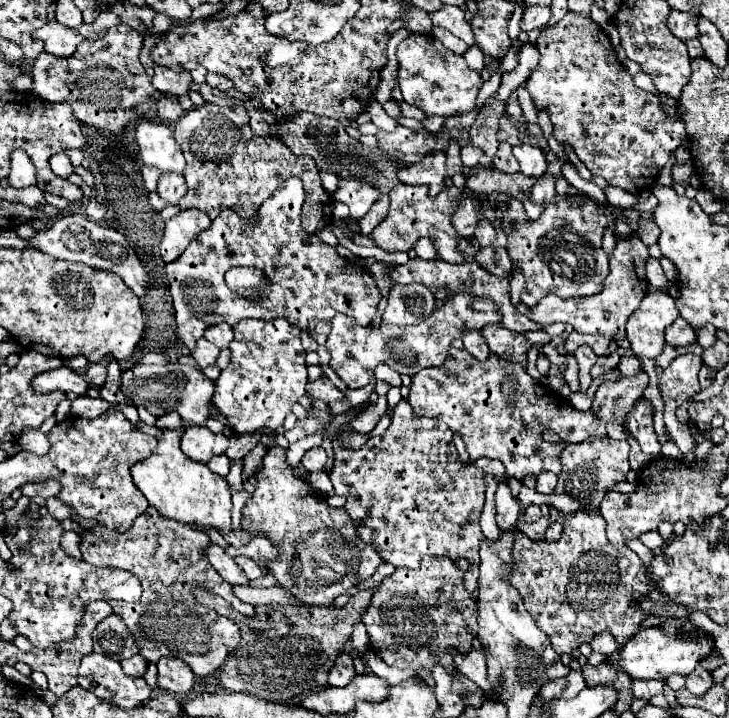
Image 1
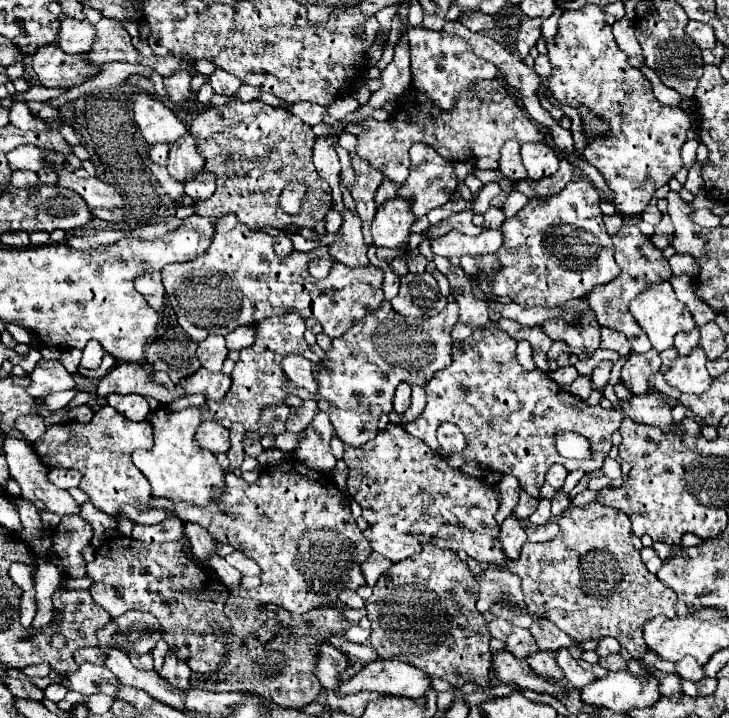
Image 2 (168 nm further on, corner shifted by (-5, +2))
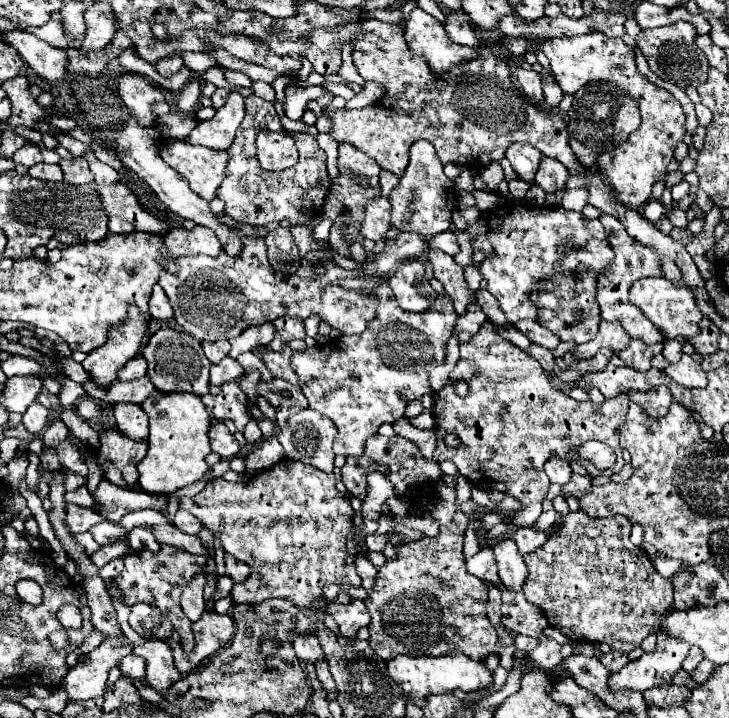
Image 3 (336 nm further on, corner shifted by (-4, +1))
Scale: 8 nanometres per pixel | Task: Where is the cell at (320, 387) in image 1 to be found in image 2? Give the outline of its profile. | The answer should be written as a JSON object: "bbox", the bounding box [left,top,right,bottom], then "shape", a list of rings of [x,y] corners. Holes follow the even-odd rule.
{"bbox":[283,355,317,393],"shape":[[[291,355],[283,359],[283,371],[295,385],[305,387],[311,393],[317,391],[317,365],[313,361],[301,355]]]}

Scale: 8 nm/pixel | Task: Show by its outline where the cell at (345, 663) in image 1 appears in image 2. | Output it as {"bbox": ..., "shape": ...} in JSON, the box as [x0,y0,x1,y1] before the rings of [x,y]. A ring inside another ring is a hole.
{"bbox":[315,645,349,691],"shape":[[[321,645],[315,673],[325,689],[333,691],[339,685],[339,675],[347,667],[349,667],[349,659],[345,657],[345,653],[341,653],[341,649],[333,645]]]}

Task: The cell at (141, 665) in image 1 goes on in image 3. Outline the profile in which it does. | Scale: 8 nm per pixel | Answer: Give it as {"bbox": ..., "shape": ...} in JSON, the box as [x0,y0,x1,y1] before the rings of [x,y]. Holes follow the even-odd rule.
{"bbox":[118,654,144,680],"shape":[[[128,654],[120,660],[118,664],[120,672],[132,680],[144,680],[144,660],[140,656],[134,656],[134,654]]]}

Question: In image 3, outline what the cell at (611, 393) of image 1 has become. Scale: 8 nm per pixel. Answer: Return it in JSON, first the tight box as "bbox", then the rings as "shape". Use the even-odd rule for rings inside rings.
{"bbox":[618,340,662,370],"shape":[[[632,340],[628,348],[624,348],[618,356],[632,368],[636,370],[648,370],[650,368],[650,358],[654,354],[660,354],[662,350],[662,344],[652,344],[648,346],[646,342],[640,342],[640,340]]]}

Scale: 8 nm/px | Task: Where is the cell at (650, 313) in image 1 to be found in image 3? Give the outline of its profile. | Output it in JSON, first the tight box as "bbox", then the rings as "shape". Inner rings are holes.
{"bbox":[630,278,702,338],"shape":[[[642,278],[636,280],[632,290],[630,290],[630,300],[632,304],[636,304],[646,318],[650,318],[662,332],[666,338],[694,338],[696,334],[700,334],[698,322],[702,320],[702,314],[694,302],[694,294],[692,290],[684,288],[684,286],[676,286],[666,278]]]}

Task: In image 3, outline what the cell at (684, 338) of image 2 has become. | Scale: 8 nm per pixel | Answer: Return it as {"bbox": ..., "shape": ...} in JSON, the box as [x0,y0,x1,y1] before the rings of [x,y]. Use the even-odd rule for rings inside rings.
{"bbox":[662,338,686,362],"shape":[[[666,338],[662,344],[662,356],[668,360],[668,362],[678,362],[682,358],[682,344],[684,344],[686,338]]]}

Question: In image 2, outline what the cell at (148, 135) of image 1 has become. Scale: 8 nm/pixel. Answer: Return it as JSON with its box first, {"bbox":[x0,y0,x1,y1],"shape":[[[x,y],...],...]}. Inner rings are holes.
{"bbox":[133,93,187,145],"shape":[[[137,93],[133,95],[133,99],[135,99],[133,103],[135,121],[141,129],[143,139],[149,145],[155,145],[155,143],[173,145],[177,139],[181,139],[187,133],[187,127],[157,97],[151,97],[147,93]]]}

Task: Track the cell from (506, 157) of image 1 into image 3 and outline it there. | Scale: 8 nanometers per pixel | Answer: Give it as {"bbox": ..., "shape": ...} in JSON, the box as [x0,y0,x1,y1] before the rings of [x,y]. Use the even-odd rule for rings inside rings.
{"bbox":[506,142,544,182],"shape":[[[516,142],[514,146],[508,148],[506,158],[510,160],[510,164],[512,164],[514,172],[518,174],[518,178],[522,178],[526,182],[532,182],[544,154],[540,150],[536,150],[534,146],[530,146],[530,144]]]}

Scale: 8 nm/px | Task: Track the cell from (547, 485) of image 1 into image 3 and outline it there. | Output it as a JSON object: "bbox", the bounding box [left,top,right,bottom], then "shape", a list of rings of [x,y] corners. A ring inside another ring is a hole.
{"bbox":[544,458,572,484],"shape":[[[550,458],[544,466],[550,482],[556,482],[556,484],[568,484],[570,482],[570,476],[572,476],[572,470],[570,470],[570,464],[562,458]]]}

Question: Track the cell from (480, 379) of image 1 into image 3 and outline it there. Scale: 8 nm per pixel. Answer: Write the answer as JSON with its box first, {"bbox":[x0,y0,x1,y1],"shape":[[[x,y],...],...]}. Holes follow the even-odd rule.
{"bbox":[434,322,628,526],"shape":[[[486,322],[480,332],[476,336],[472,336],[470,342],[460,344],[460,362],[456,364],[454,372],[452,372],[452,384],[448,384],[446,388],[442,388],[440,392],[434,394],[434,418],[436,418],[436,438],[438,438],[438,448],[434,450],[434,460],[452,460],[458,468],[458,472],[468,478],[474,486],[482,488],[482,490],[498,490],[504,492],[508,496],[512,496],[514,500],[518,500],[522,504],[520,512],[518,512],[518,520],[512,520],[514,526],[532,526],[536,522],[536,518],[542,512],[542,500],[548,494],[548,476],[544,472],[544,464],[546,460],[558,456],[564,458],[568,462],[576,460],[574,448],[582,446],[588,440],[600,440],[604,444],[608,444],[614,452],[616,452],[616,464],[608,470],[598,470],[592,462],[584,462],[586,470],[592,476],[612,476],[616,472],[622,470],[624,460],[622,460],[622,446],[618,442],[618,434],[616,430],[624,424],[624,416],[628,412],[628,394],[618,394],[614,398],[606,398],[602,404],[592,404],[590,400],[578,402],[572,400],[568,394],[554,390],[542,370],[542,366],[530,358],[526,352],[522,352],[518,346],[514,346],[512,342],[504,340],[502,336],[498,336],[494,332],[492,322]],[[474,368],[478,368],[480,372],[474,374]],[[458,380],[466,380],[468,384],[468,396],[458,396],[454,392],[454,384]],[[446,434],[456,434],[456,438],[460,440],[462,446],[458,448],[448,448],[444,444]]]}

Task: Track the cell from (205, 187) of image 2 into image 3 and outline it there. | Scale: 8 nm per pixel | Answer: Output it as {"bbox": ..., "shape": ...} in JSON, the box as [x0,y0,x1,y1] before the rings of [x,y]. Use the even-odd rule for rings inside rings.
{"bbox":[160,138,228,202],"shape":[[[168,138],[168,146],[160,146],[160,156],[184,180],[188,180],[192,192],[208,202],[216,196],[216,190],[226,176],[228,152],[208,150],[206,146],[192,146],[188,138]]]}

